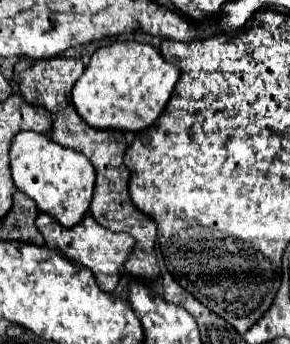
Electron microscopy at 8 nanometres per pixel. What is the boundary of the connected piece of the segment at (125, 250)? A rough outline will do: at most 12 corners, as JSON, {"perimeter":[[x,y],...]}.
{"perimeter":[[40,213],[50,249],[92,269],[100,289],[116,289],[132,235],[86,215],[66,229]]}

